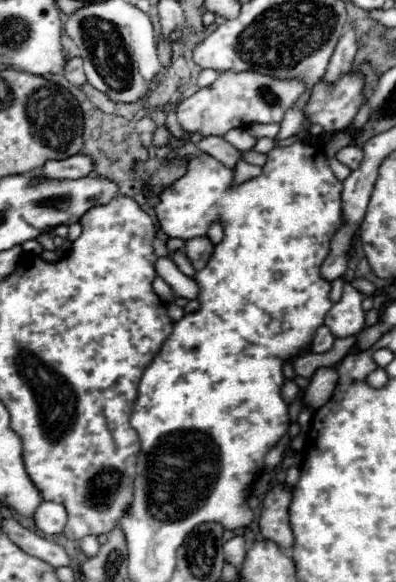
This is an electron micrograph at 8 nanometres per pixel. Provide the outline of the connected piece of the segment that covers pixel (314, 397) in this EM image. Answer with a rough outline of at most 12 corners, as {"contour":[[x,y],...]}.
{"contour":[[335,369],[317,371],[305,401],[319,409],[337,385]]}

